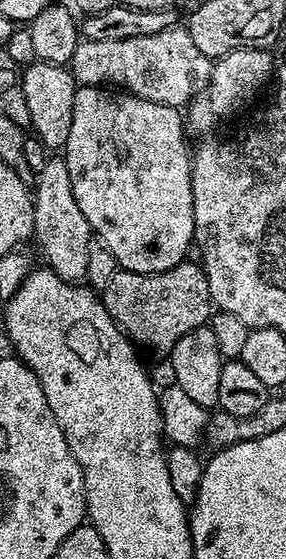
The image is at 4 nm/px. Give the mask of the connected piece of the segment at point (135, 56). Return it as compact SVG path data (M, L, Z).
M176 27L157 31L157 35L117 39L117 43L80 40L71 56L69 68L80 86L118 87L146 101L183 107L198 89L199 92L206 90L213 61L197 51L186 28Z

